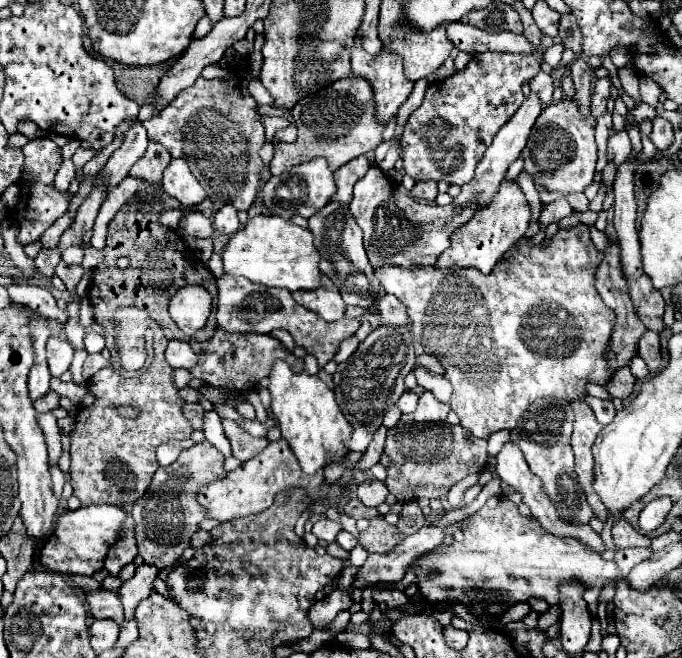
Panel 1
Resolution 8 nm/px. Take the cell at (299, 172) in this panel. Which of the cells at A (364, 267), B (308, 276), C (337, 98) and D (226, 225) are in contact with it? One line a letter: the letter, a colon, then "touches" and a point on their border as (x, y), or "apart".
A: touches (320, 209)
B: touches (281, 216)
C: touches (307, 161)
D: apart

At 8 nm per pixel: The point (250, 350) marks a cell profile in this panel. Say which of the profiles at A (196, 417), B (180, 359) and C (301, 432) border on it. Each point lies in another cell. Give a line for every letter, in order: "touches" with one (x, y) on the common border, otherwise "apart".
A: apart
B: touches (195, 354)
C: touches (286, 362)

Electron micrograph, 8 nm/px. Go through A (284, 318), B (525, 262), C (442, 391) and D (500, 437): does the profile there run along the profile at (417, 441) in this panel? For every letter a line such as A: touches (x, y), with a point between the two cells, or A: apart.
A: apart
B: touches (472, 433)
C: apart
D: touches (486, 448)

